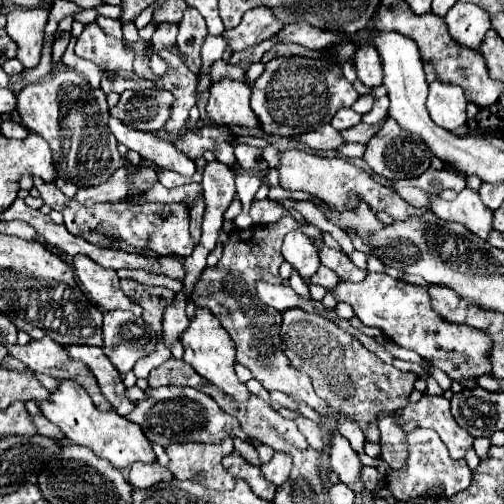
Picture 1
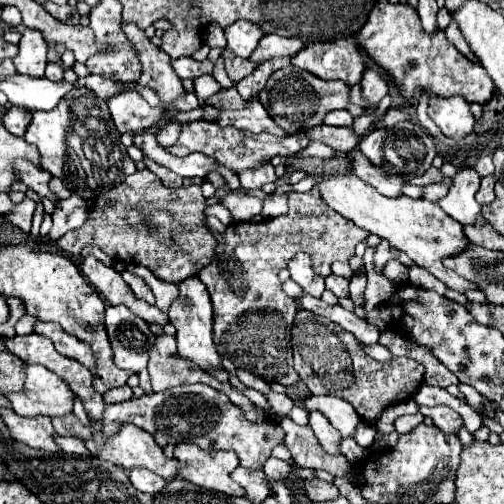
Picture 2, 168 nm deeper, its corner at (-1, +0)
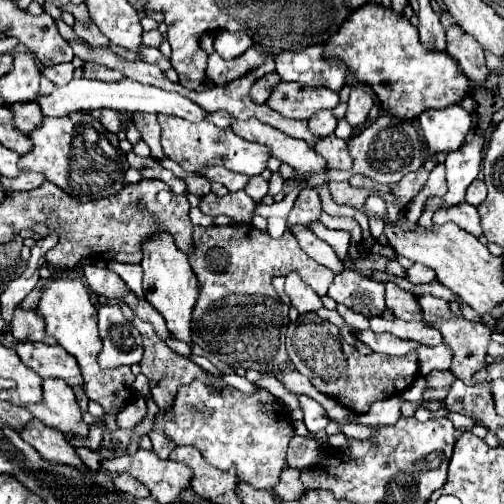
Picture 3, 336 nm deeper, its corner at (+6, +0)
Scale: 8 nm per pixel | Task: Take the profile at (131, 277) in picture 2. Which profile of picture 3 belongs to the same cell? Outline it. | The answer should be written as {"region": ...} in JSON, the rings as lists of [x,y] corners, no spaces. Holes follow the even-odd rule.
{"region":[[[110,261],[108,267],[124,279],[124,283],[130,287],[130,291],[132,291],[138,299],[144,299],[142,267],[140,267],[140,265],[126,265],[126,263],[114,263],[114,261]]]}

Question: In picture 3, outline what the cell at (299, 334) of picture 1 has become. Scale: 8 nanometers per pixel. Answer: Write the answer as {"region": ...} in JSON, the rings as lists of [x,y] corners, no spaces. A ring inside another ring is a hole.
{"region":[[[292,321],[286,333],[286,349],[298,373],[306,375],[320,393],[336,399],[340,405],[356,413],[368,413],[374,401],[402,395],[418,377],[416,351],[406,353],[404,357],[390,357],[380,353],[362,355],[340,335],[318,327],[318,321]]]}

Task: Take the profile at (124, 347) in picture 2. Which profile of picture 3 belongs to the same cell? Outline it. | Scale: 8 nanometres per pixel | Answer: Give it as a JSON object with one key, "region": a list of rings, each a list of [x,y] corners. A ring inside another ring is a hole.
{"region":[[[118,303],[102,305],[98,309],[98,331],[104,345],[98,355],[100,367],[116,369],[120,365],[140,363],[142,337],[138,329],[124,317]]]}

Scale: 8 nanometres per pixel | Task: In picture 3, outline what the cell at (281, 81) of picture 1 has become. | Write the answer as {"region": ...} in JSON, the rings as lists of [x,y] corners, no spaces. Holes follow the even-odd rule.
{"region":[[[280,81],[266,99],[270,109],[288,119],[310,119],[316,111],[334,109],[338,103],[338,93],[328,87],[306,87],[288,81]]]}

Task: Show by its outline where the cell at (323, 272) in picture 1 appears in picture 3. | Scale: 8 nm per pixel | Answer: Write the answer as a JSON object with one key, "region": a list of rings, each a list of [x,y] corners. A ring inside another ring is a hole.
{"region":[[[344,271],[334,277],[328,297],[332,297],[336,303],[344,303],[356,313],[362,315],[380,315],[384,305],[384,283],[372,281],[368,277],[362,277],[352,271]]]}

